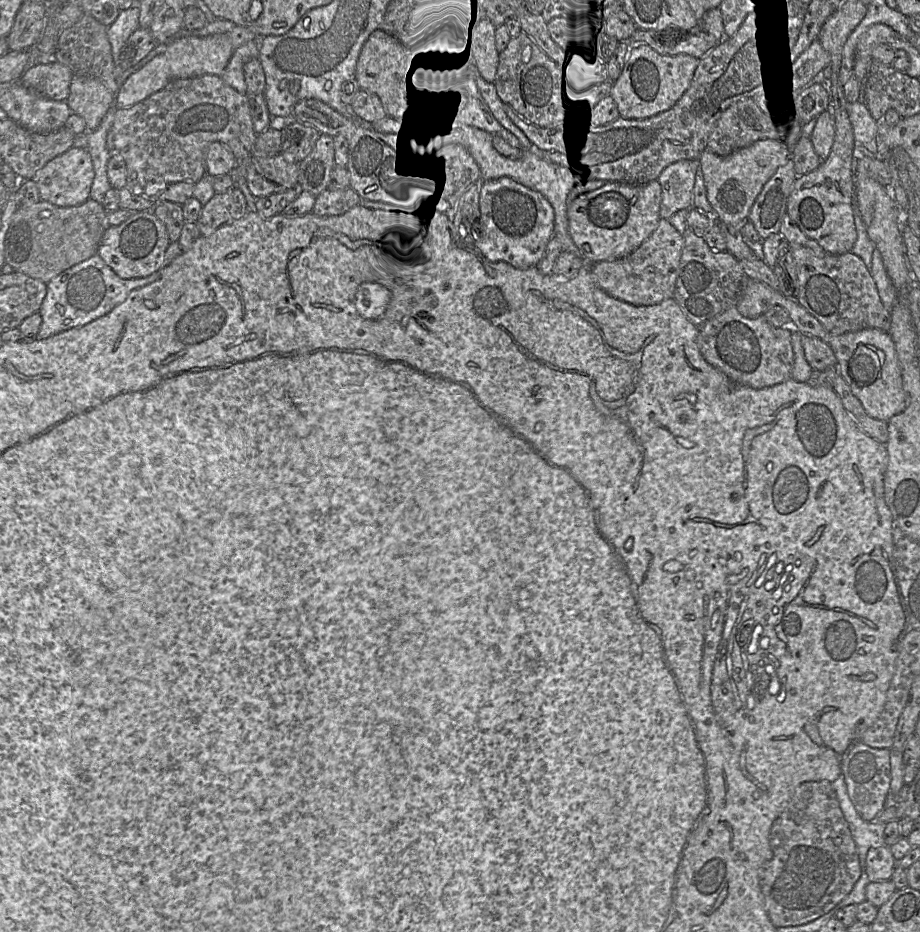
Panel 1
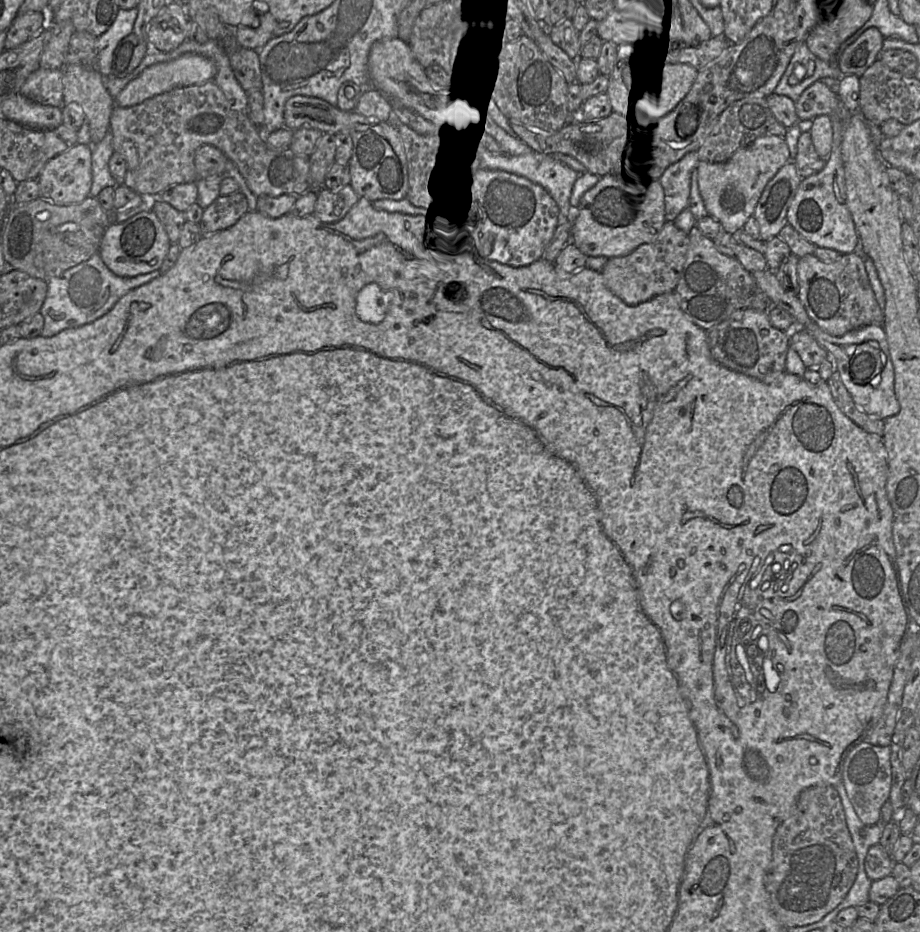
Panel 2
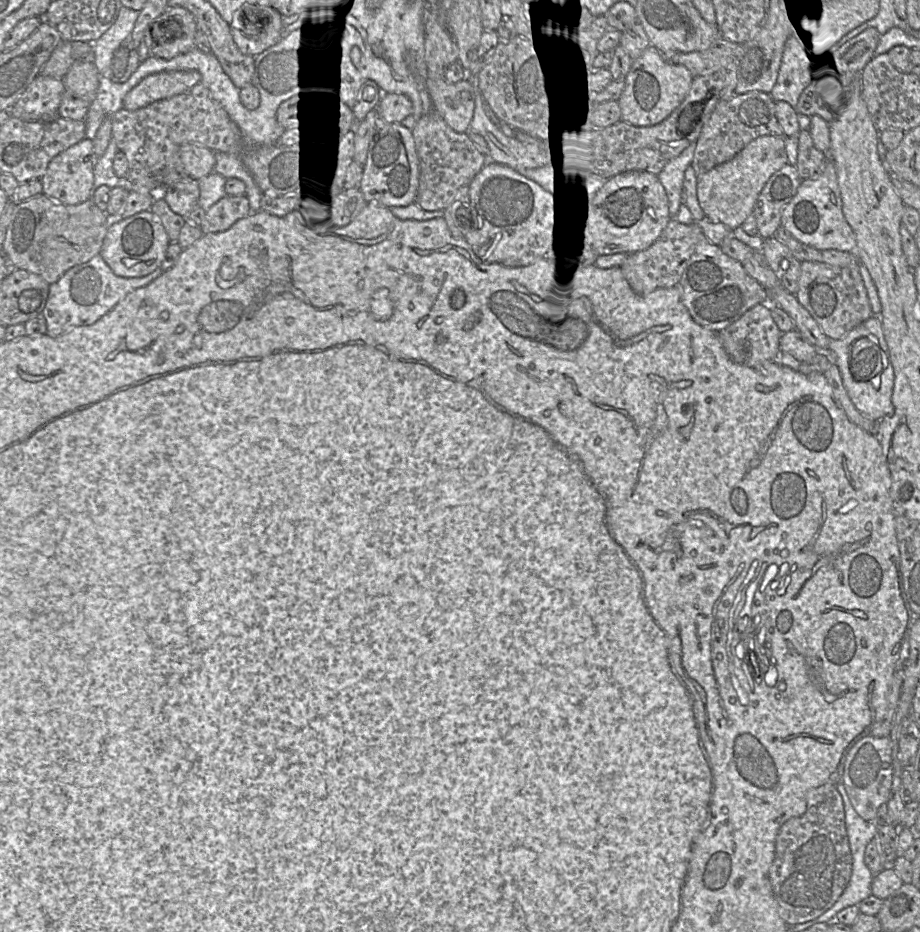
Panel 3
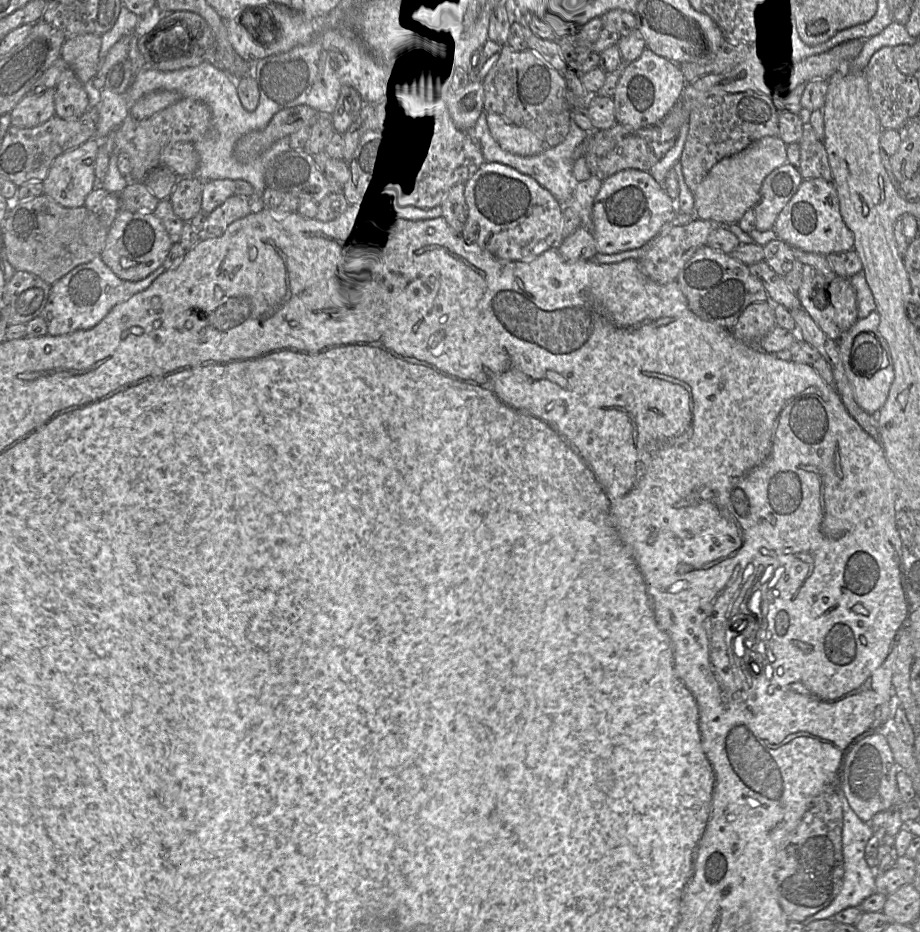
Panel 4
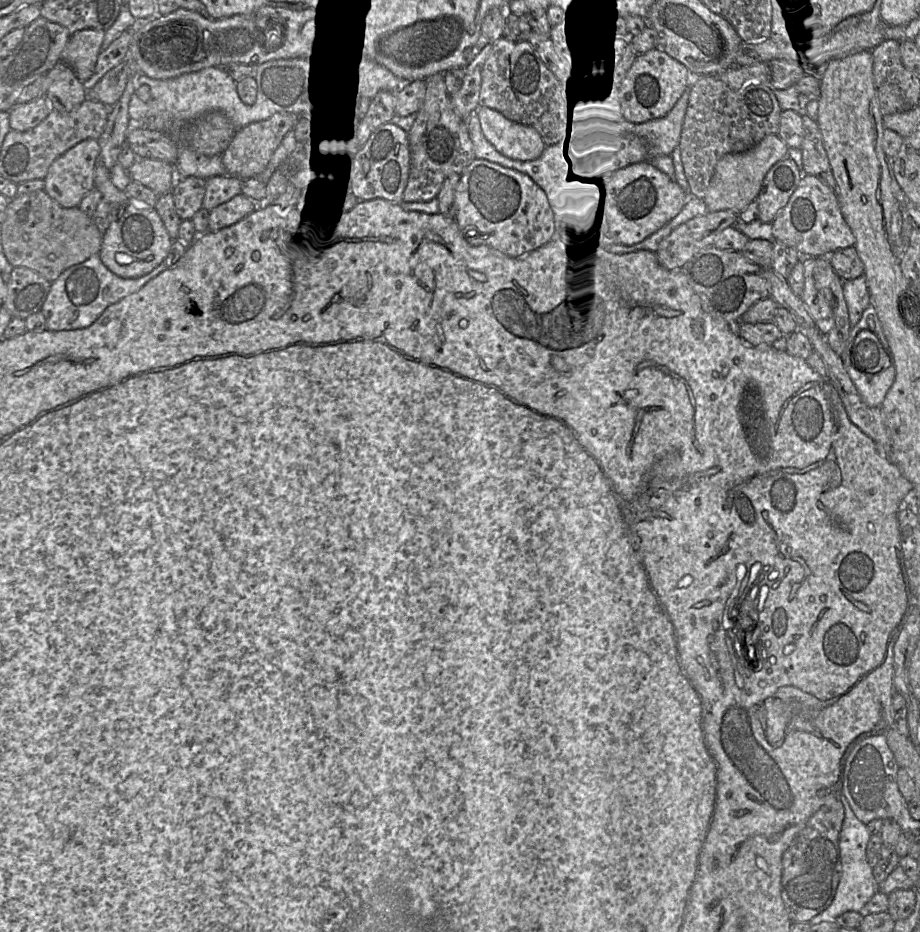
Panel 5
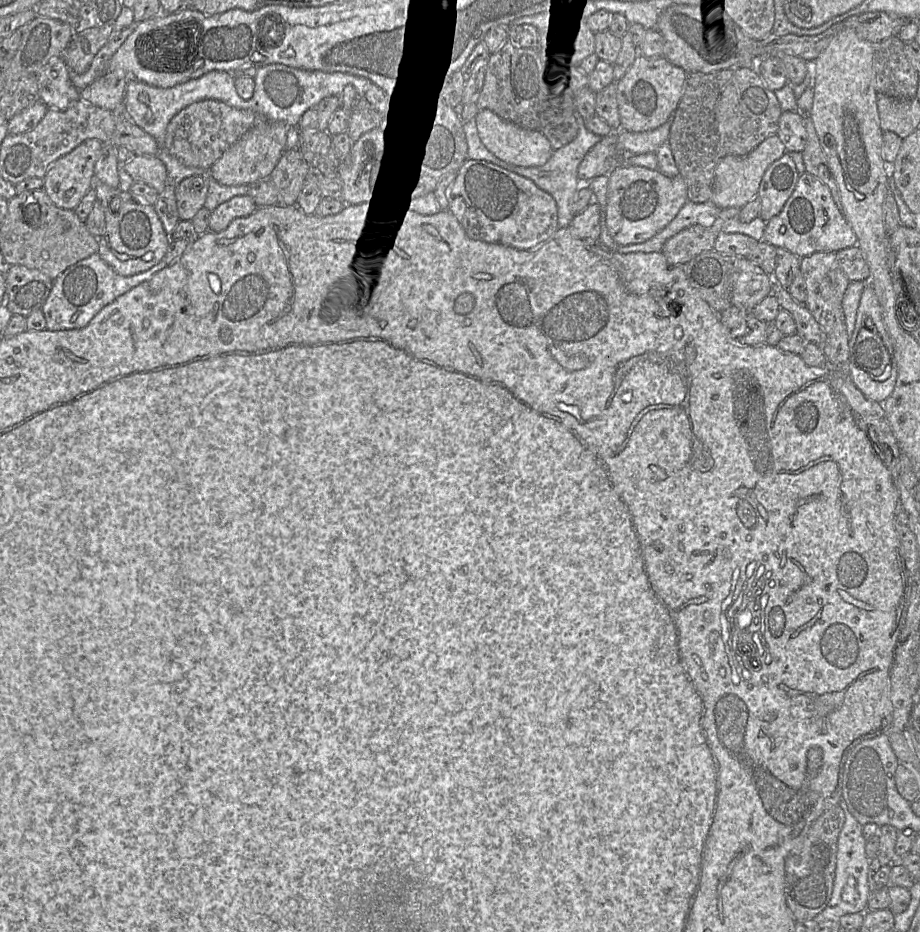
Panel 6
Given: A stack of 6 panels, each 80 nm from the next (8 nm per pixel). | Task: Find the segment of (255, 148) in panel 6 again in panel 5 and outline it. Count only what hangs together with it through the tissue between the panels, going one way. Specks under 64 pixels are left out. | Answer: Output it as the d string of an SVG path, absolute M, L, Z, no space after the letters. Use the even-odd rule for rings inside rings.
M280 112L266 120L254 122L239 129L228 148L221 154L227 175L245 180L262 173L282 139L294 129L298 118L297 114Z

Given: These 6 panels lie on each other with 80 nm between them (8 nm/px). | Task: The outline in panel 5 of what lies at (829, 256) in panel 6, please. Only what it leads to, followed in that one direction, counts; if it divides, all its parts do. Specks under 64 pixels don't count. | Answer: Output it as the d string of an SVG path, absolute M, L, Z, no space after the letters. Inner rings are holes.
M803 257L804 289L801 300L812 317L816 328L826 336L834 327L831 306L824 295L817 289L814 280L815 257Z

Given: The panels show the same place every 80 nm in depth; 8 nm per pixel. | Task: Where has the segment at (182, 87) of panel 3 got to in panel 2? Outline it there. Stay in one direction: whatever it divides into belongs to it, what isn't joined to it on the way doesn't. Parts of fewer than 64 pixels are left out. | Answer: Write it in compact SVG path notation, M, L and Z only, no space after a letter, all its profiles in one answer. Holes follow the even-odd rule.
M186 53L174 60L156 63L144 69L119 93L115 99L115 106L134 106L177 87L204 83L213 79L215 74L216 66L209 58L194 53Z

